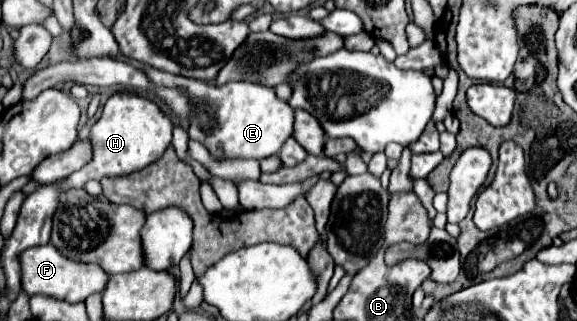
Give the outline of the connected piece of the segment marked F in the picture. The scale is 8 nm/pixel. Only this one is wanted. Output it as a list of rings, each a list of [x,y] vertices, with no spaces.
[[[51,243],[25,249],[19,255],[19,259],[21,259],[21,271],[23,271],[21,283],[23,283],[23,291],[27,295],[41,293],[41,295],[51,295],[51,297],[57,297],[57,299],[77,303],[77,301],[85,301],[93,293],[103,293],[103,289],[109,281],[109,275],[103,269],[99,269],[99,265],[71,261],[71,259],[63,257],[55,249],[55,245],[51,245]]]

